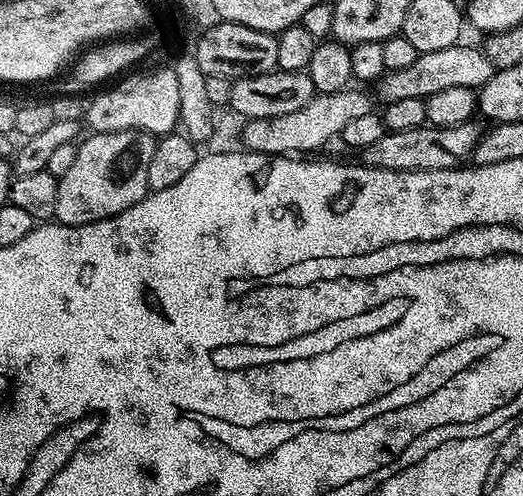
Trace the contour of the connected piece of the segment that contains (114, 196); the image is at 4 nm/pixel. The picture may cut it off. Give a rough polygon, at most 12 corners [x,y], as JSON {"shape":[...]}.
{"shape":[[92,132],[56,181],[57,224],[149,193],[149,132]]}

